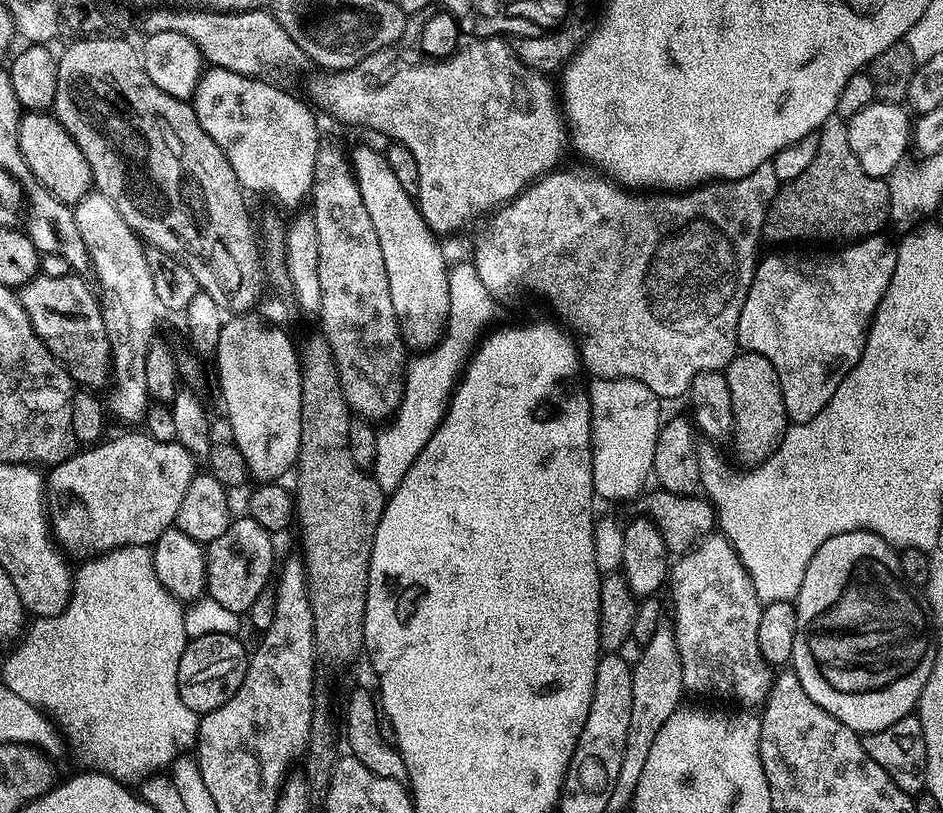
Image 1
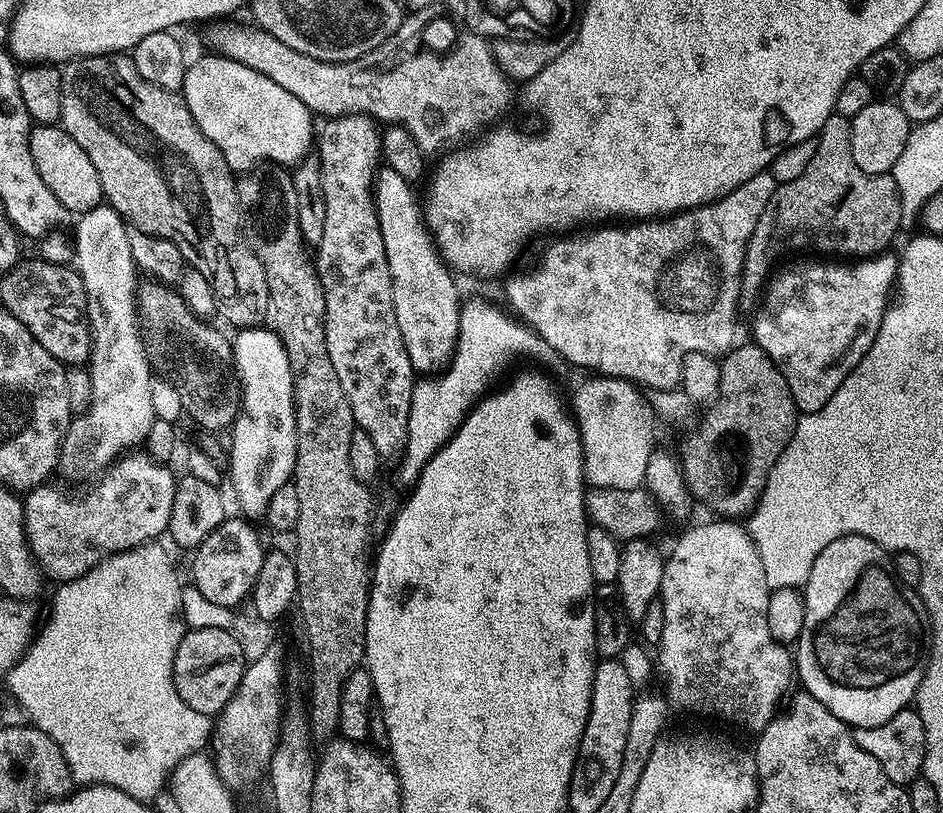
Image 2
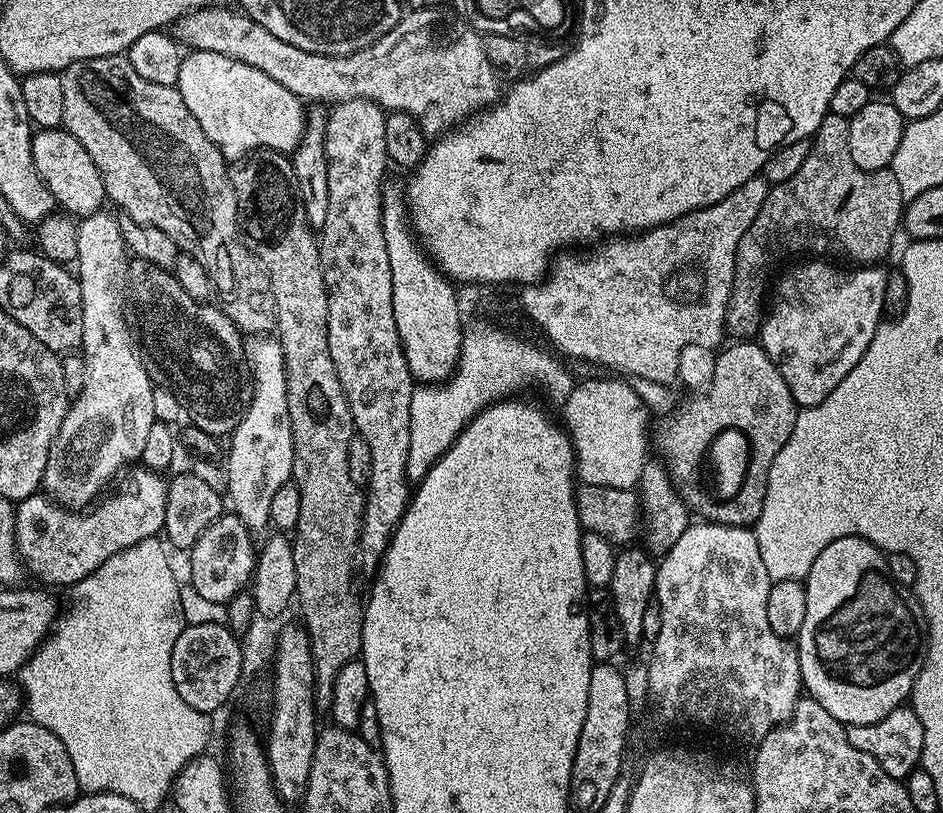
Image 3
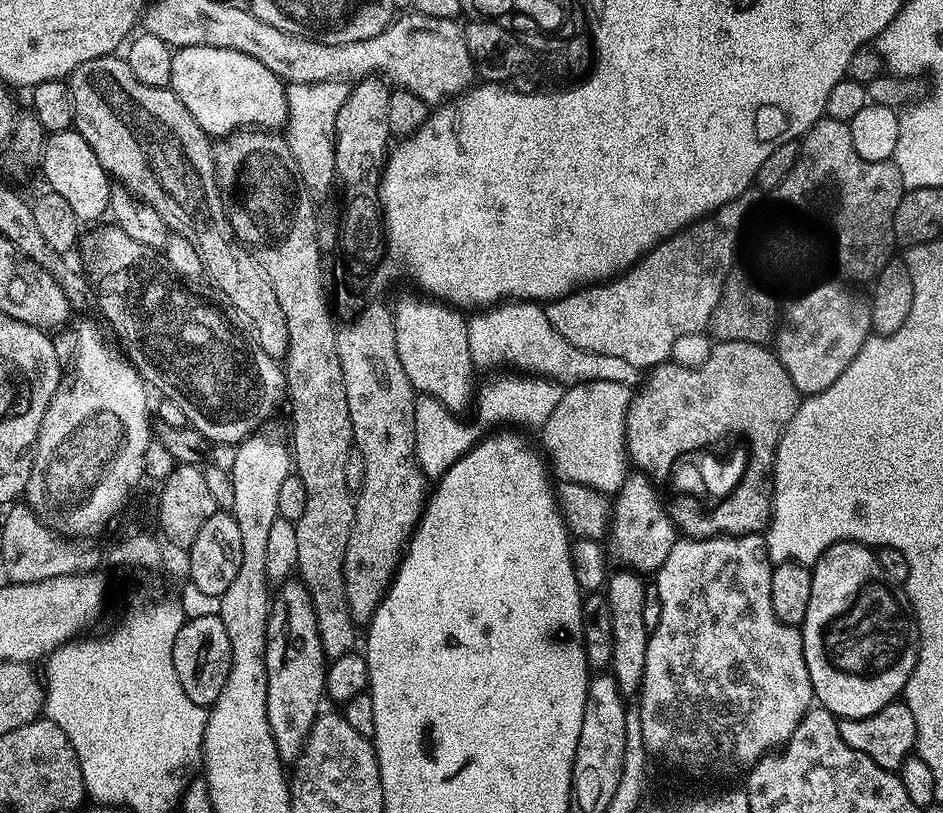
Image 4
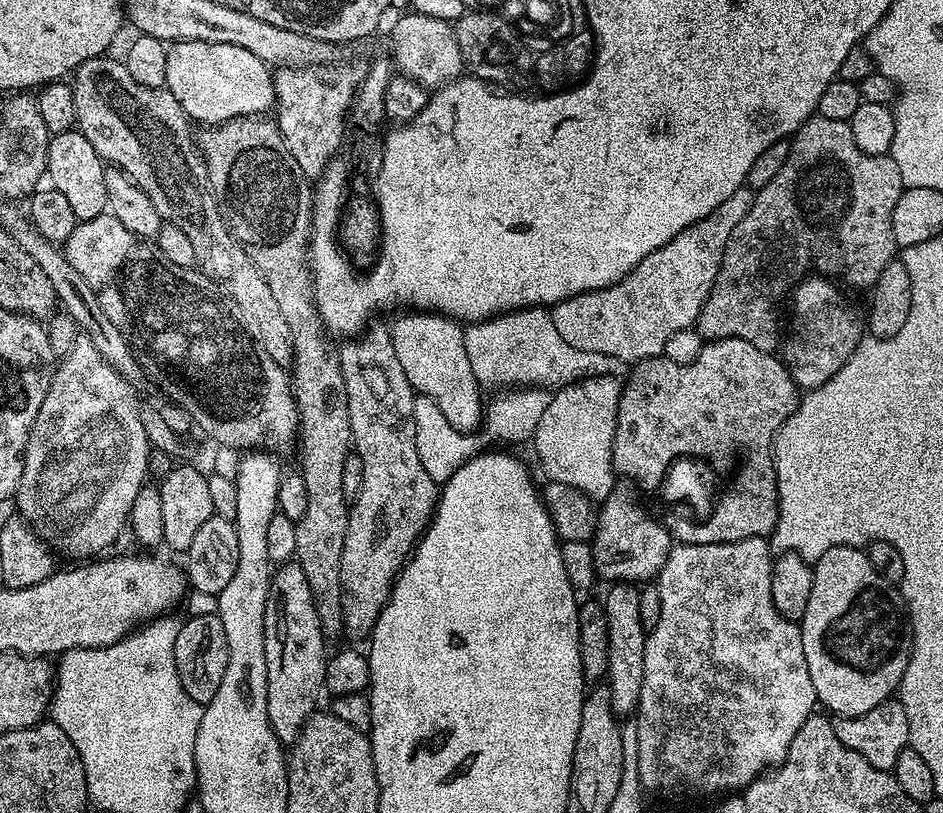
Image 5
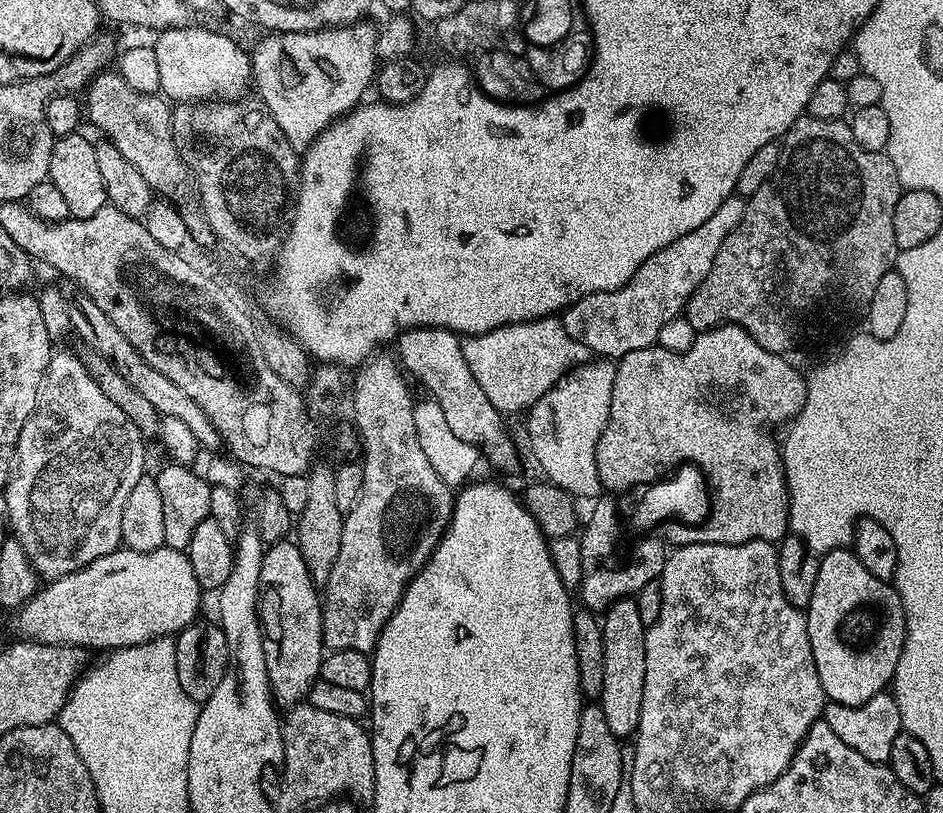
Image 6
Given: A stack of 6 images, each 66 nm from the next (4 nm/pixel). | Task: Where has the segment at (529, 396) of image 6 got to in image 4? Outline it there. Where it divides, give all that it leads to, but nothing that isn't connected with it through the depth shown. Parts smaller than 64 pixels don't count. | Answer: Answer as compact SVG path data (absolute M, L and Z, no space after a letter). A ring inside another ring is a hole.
M512 298L507 302L497 302L477 312L480 313L469 317L467 330L467 342L475 367L496 364L501 360L504 364L518 364L522 367L519 369L557 380L565 386L586 382L622 382L622 386L633 390L641 387L641 369L630 366L630 362L625 362L624 359L611 354L594 354L590 350L582 350L578 346L574 346L574 342L566 342L566 338L562 338L562 334L558 334L558 330L554 330L547 311L539 303Z

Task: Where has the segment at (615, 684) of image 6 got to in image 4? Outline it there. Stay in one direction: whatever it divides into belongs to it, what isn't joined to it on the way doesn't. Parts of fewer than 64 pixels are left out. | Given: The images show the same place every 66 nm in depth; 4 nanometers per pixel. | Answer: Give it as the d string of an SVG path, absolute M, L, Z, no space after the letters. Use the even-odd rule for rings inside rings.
M633 570L613 571L608 577L606 595L610 606L610 619L614 626L614 654L610 665L610 674L618 682L620 691L625 694L635 693L644 682L646 670L646 646L649 632L642 615L646 606L646 594L649 589L644 585L645 577Z

